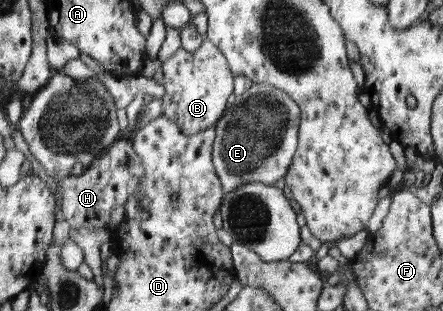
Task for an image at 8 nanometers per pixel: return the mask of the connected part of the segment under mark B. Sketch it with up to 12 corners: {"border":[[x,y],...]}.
{"border":[[209,38],[162,64],[164,116],[185,135],[216,126],[236,75]]}

